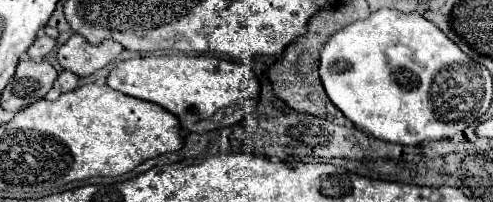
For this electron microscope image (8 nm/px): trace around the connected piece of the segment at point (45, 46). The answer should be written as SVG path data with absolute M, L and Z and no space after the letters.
M40 31L38 37L36 37L36 41L32 43L32 47L28 49L28 57L40 61L40 59L44 59L44 57L46 57L50 51L54 51L54 49L56 49L56 39L46 37L46 33Z

